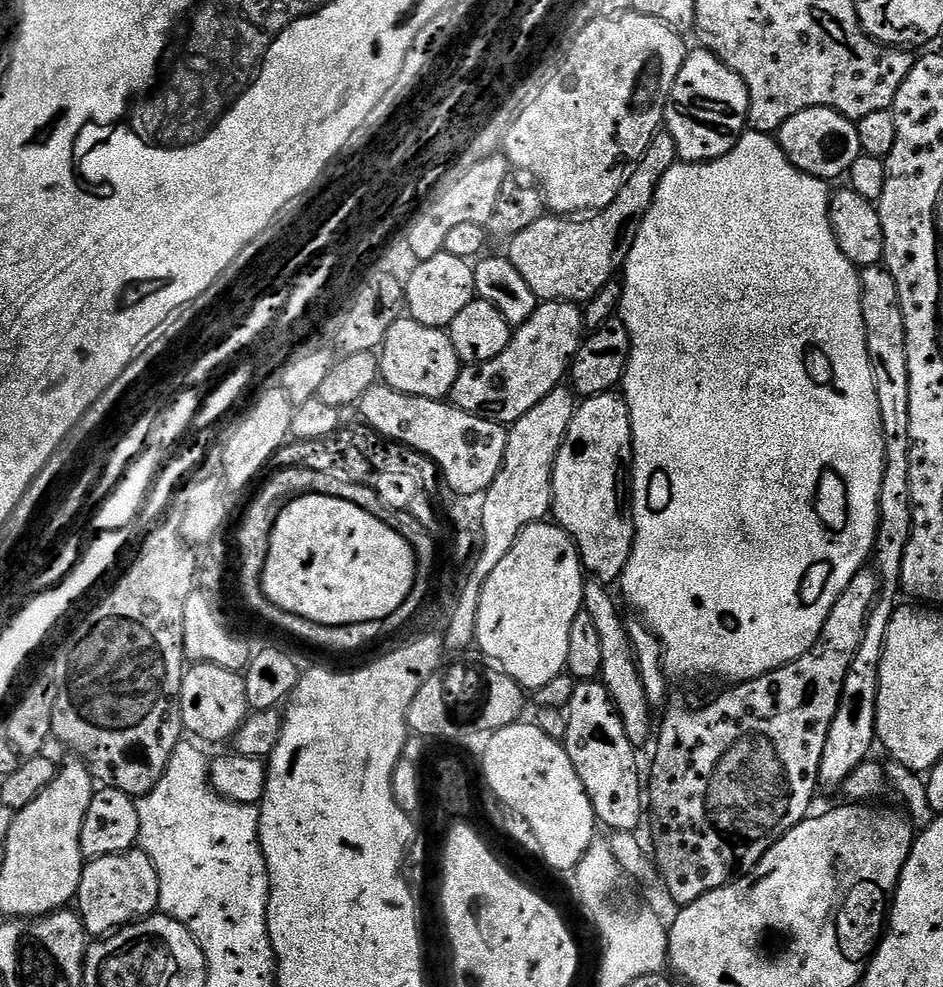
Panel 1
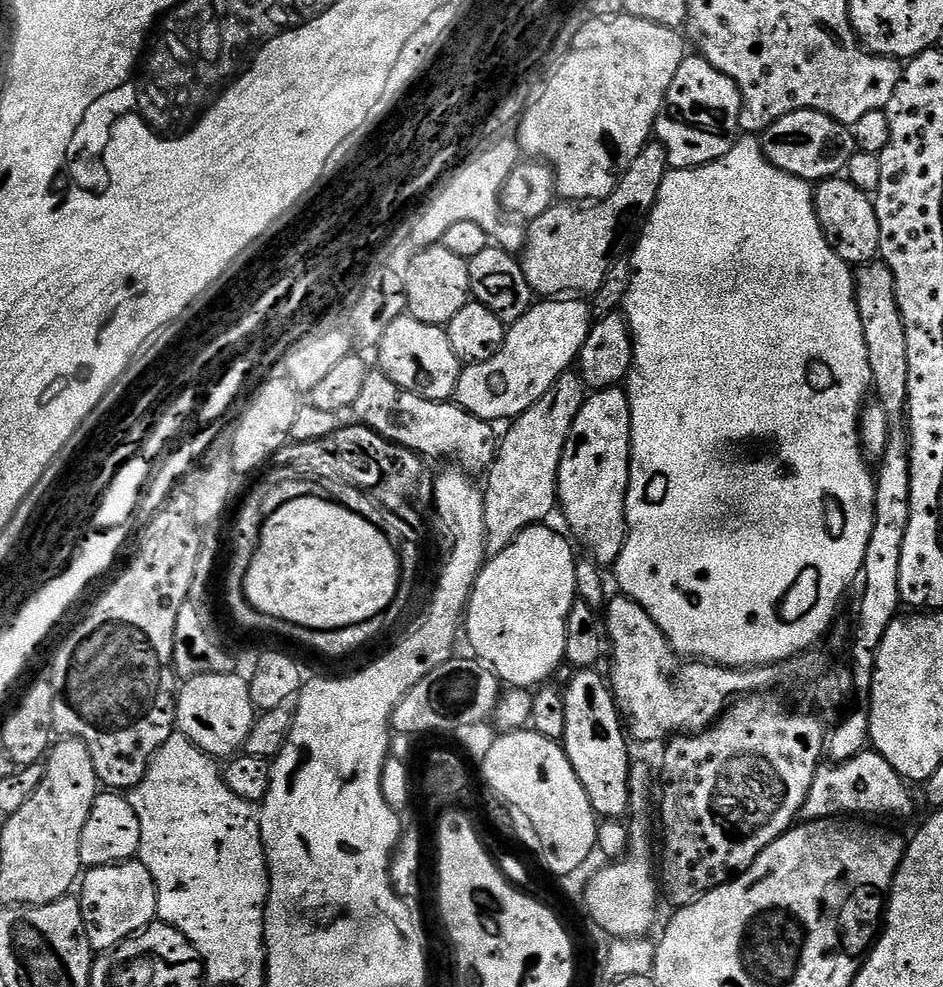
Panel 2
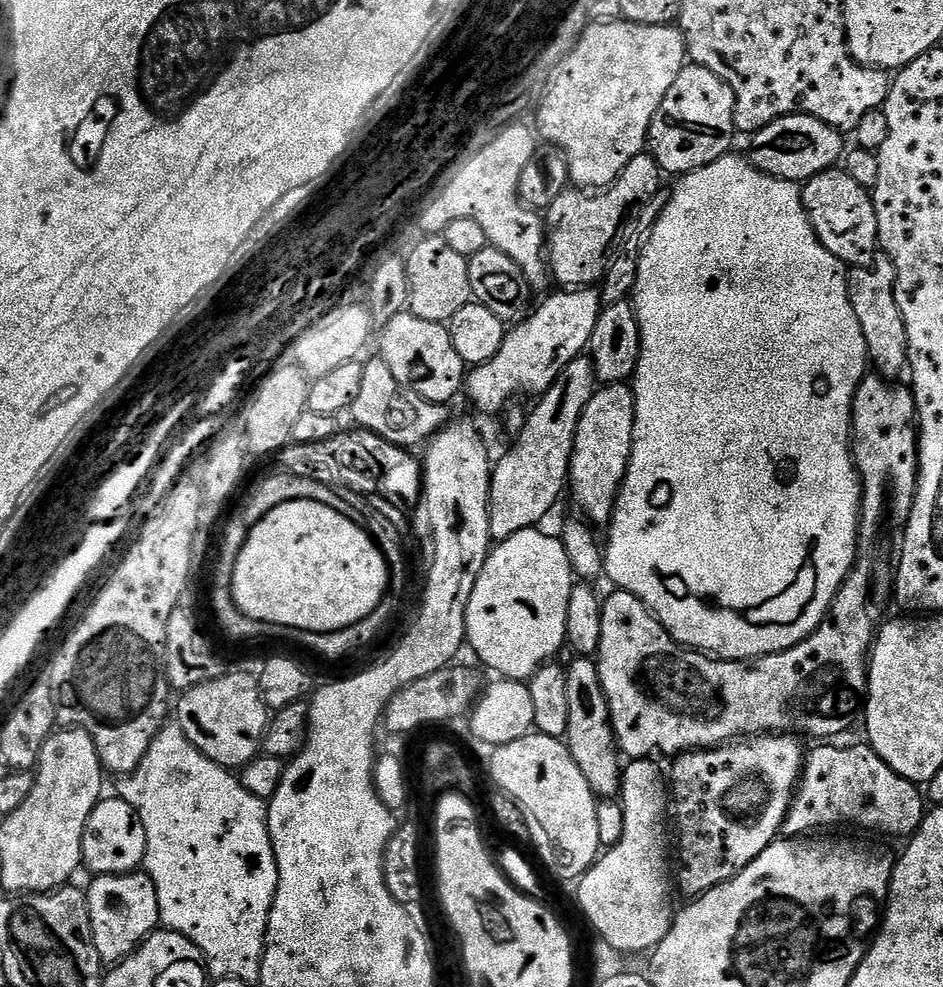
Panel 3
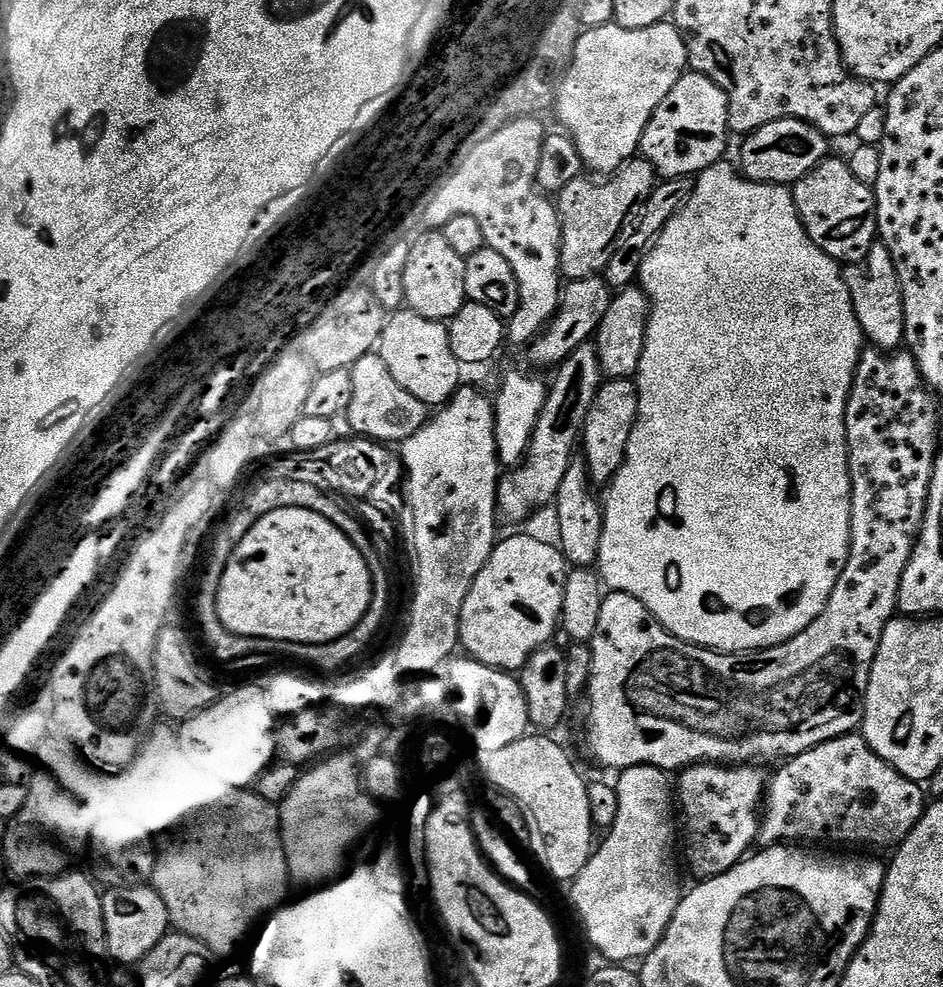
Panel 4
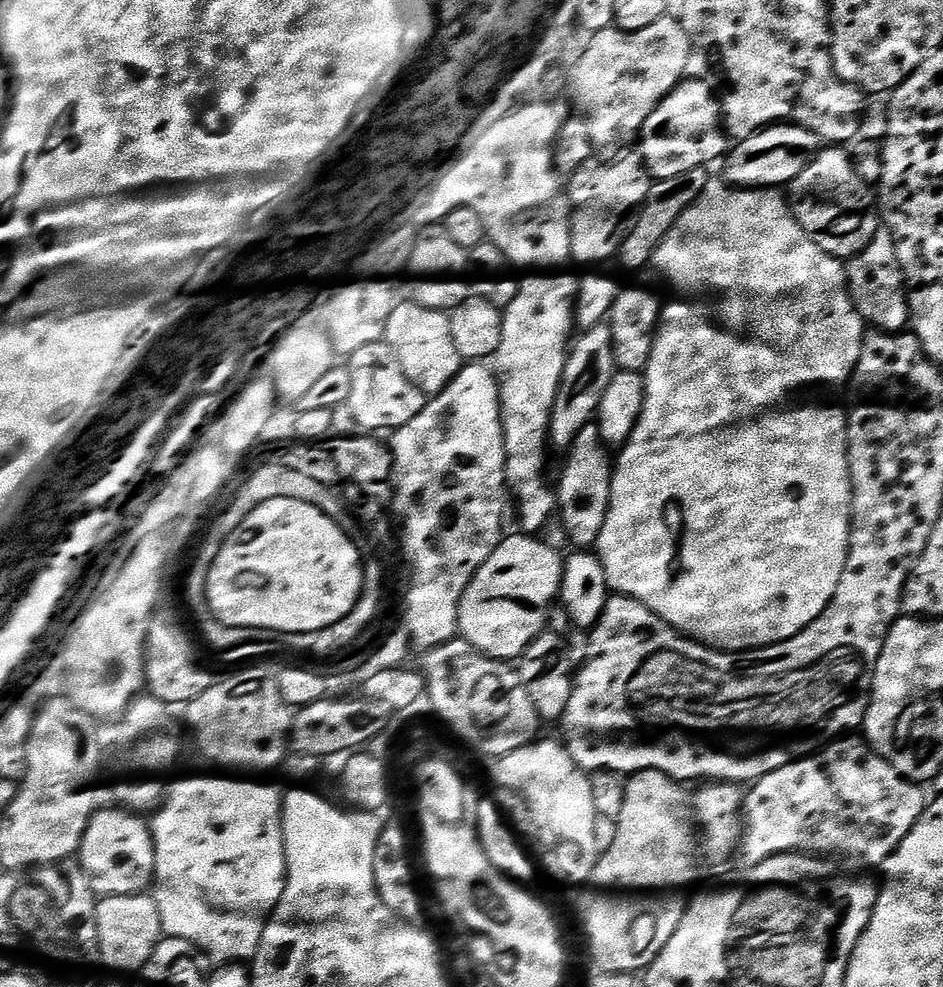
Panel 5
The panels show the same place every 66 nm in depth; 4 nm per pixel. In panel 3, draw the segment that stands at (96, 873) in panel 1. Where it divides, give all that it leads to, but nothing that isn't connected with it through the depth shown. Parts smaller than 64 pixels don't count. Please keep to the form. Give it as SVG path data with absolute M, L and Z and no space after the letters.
M143 870L121 876L98 876L86 888L94 946L105 965L115 966L135 952L160 924L160 907L154 882Z

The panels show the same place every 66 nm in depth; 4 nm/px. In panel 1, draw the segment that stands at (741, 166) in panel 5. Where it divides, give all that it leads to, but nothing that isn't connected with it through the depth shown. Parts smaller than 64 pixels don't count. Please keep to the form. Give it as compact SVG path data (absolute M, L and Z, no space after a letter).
M829 108L802 110L802 114L786 118L780 131L775 133L774 139L779 142L786 158L799 172L829 182L835 182L839 176L841 179L848 173L850 166L854 166L854 158L862 155L855 123Z

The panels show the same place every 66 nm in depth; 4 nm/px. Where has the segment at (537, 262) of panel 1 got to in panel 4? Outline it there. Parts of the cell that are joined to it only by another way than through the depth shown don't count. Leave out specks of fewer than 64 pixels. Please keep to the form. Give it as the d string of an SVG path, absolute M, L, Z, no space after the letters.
M633 158L611 173L601 184L581 174L558 193L560 214L560 270L569 281L603 274L618 242L630 234L658 183L658 173L649 160Z

